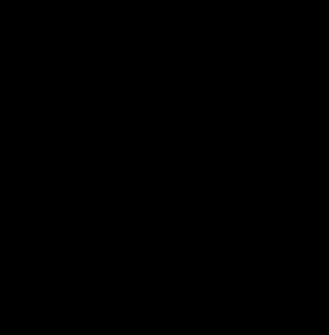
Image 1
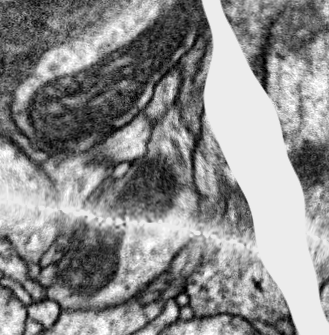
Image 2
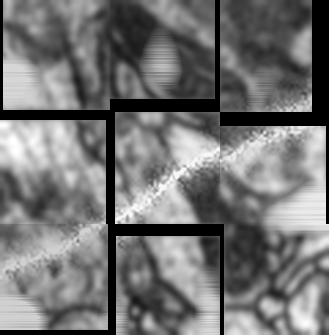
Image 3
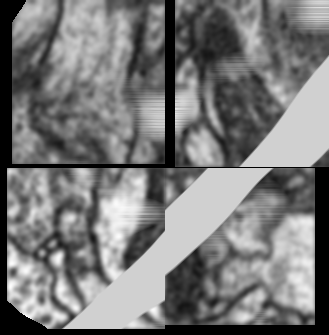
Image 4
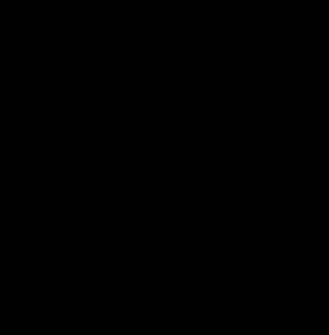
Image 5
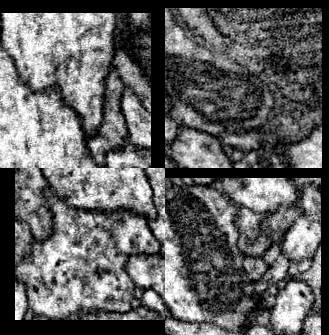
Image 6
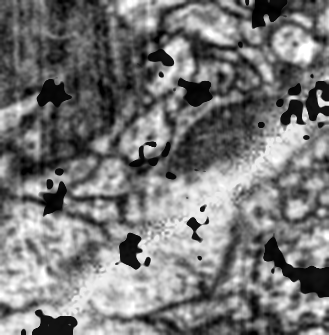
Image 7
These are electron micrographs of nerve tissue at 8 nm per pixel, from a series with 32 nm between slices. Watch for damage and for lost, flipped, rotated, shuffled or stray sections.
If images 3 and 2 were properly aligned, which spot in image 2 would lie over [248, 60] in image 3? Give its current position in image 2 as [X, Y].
[25, 71]

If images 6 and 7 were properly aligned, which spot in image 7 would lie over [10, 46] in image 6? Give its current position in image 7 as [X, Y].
[20, 302]

